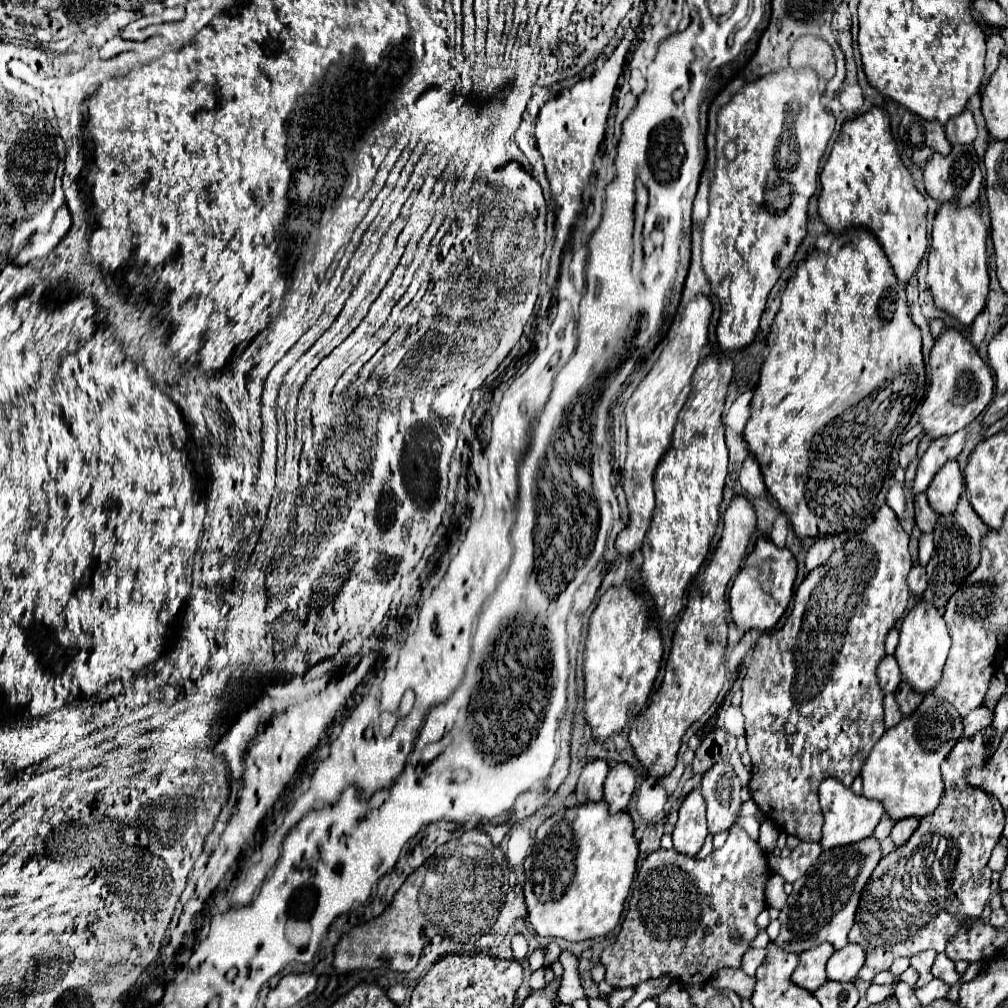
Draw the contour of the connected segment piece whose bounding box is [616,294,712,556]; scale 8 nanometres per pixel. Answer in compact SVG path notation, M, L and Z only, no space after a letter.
M700 294L692 302L688 302L676 336L666 344L658 362L652 366L648 376L638 384L638 388L626 402L624 414L626 414L626 426L628 426L628 456L626 456L622 474L624 474L624 492L626 492L626 500L628 500L630 522L616 538L616 550L624 556L630 556L634 550L638 550L648 532L652 512L654 512L652 476L654 476L654 470L656 470L660 458L668 450L678 412L682 410L682 406L686 404L686 398L690 394L692 374L694 374L696 366L700 364L702 348L708 342L710 316L712 316L712 302L708 296Z

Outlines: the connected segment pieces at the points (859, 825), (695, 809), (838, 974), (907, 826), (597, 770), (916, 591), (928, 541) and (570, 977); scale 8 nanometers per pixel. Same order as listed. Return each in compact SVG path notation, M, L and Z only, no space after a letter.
M826 778L820 784L818 794L820 794L820 808L824 814L824 826L822 826L822 838L820 838L822 850L832 850L836 846L856 844L868 836L872 836L874 828L878 826L878 822L884 814L884 808L880 802L854 794L848 786L838 784L834 778Z
M694 788L680 806L678 824L674 828L674 848L686 856L696 856L708 836L706 804L700 788Z
M846 944L844 948L836 950L828 964L826 964L826 974L828 980L836 980L836 982L854 982L858 970L864 964L864 952L860 946L856 944Z
M904 818L904 820L894 824L890 838L894 840L896 846L902 846L902 844L908 842L908 838L914 834L916 828L918 828L918 820L916 818Z
M590 760L586 764L576 786L578 804L602 800L602 784L606 780L606 774L608 774L608 764L604 760Z
M914 566L912 570L910 570L910 574L908 574L908 586L910 586L910 592L914 594L914 596L920 596L922 592L924 592L924 588L926 588L926 570L922 568L922 566Z
M922 534L920 536L920 564L926 566L932 556L932 534Z
M562 952L560 962L564 966L564 974L562 974L562 982L556 996L560 1004L572 1004L576 998L586 996L578 978L578 958L572 952Z

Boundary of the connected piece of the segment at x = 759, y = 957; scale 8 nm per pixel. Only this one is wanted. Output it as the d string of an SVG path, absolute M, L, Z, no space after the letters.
M752 948L744 954L742 958L742 970L748 974L748 976L754 976L756 974L756 968L764 962L766 958L766 948Z

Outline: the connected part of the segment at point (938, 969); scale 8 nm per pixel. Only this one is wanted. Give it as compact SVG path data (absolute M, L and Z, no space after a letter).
M938 954L936 956L934 966L932 966L932 974L934 974L934 978L940 978L946 984L954 984L956 980L960 980L960 976L956 974L954 962L946 954Z

